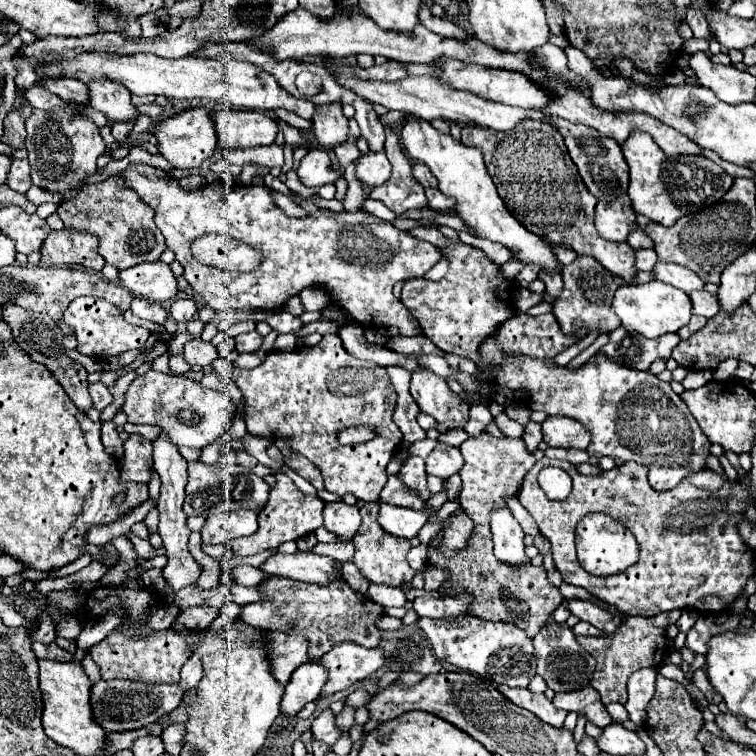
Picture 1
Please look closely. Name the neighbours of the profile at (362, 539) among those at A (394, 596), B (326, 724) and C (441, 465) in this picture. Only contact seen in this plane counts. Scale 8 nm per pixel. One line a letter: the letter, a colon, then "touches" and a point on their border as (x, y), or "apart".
A: touches (386, 585)
B: apart
C: apart

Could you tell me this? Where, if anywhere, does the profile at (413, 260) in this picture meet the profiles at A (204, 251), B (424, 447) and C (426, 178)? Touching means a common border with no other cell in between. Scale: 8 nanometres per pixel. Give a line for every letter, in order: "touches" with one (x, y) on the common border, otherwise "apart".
A: touches (233, 239)
B: apart
C: apart

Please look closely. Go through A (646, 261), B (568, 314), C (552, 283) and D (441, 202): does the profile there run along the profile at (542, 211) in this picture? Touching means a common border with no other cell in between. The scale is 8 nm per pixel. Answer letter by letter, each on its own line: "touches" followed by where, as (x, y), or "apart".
A: touches (633, 260)
B: touches (598, 262)
C: apart
D: apart

